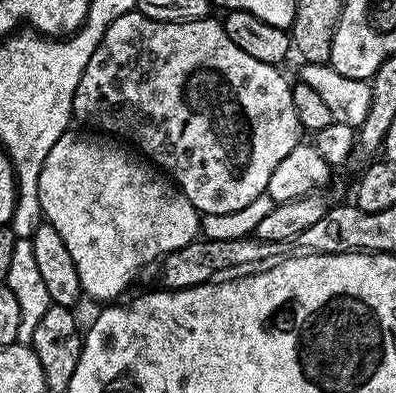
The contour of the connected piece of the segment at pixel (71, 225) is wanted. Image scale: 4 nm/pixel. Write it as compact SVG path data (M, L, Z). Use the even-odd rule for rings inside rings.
M74 132L60 135L52 151L48 151L48 159L44 159L44 171L40 171L42 216L56 227L56 231L60 231L60 239L64 239L68 246L72 263L76 263L76 271L80 275L83 294L94 301L114 303L141 275L145 265L161 262L169 253L199 236L200 214L169 176L163 175L149 160L143 159L121 140L93 132Z

